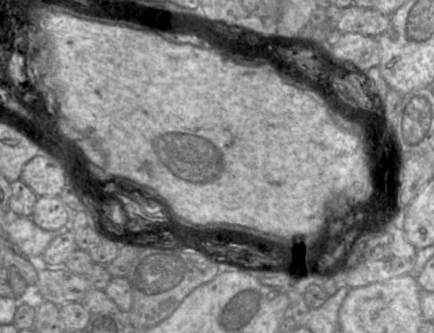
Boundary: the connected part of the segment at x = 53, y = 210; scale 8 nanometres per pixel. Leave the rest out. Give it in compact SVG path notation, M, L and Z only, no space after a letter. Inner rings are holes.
M40 196L34 205L31 219L43 230L67 228L69 213L59 196Z

